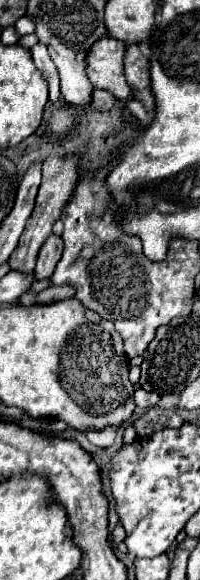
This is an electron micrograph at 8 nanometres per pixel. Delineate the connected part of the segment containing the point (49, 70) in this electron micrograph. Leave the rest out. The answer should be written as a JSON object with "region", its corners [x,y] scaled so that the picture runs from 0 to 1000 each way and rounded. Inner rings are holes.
{"region":[[[175,76],[155,83],[165,93],[165,107],[185,114],[185,121],[215,128],[225,141],[245,145],[245,172],[285,176],[295,172],[295,131],[285,131],[285,117],[245,100],[245,90],[225,83],[225,76]]]}

